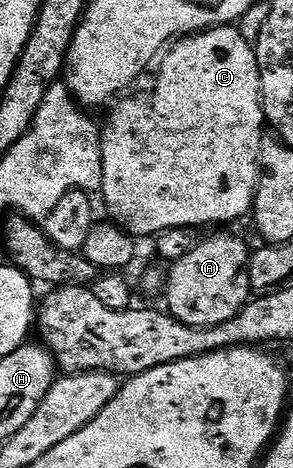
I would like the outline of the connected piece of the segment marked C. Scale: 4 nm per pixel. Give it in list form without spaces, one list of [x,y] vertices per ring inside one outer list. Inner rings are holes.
[[[226,25],[223,27],[211,27],[207,31],[199,31],[196,35],[190,35],[188,37],[182,38],[180,41],[174,42],[172,44],[171,50],[168,52],[169,60],[161,67],[161,72],[157,75],[157,84],[153,87],[153,96],[150,97],[146,103],[140,103],[137,99],[129,99],[130,97],[125,97],[120,100],[112,108],[113,112],[109,115],[109,124],[103,127],[103,138],[101,141],[101,156],[103,157],[103,181],[99,188],[100,194],[105,194],[105,203],[109,206],[109,211],[114,220],[124,230],[128,231],[130,235],[134,237],[142,237],[141,235],[150,235],[150,237],[156,237],[164,231],[169,231],[171,229],[179,229],[180,226],[195,226],[202,229],[208,228],[208,223],[229,223],[232,219],[241,219],[250,214],[253,210],[253,199],[257,195],[257,185],[259,182],[259,172],[261,170],[261,141],[266,138],[267,135],[267,120],[265,117],[265,104],[261,102],[261,70],[257,64],[257,53],[254,44],[248,43],[243,37],[243,33],[233,25]]]

